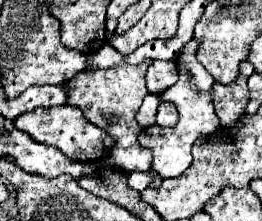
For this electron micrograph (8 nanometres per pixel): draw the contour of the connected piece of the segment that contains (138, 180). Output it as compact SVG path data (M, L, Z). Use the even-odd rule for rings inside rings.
M140 172L130 174L130 178L132 178L132 180L128 180L128 186L132 186L132 188L138 190L138 192L142 192L144 188L148 188L148 184L150 184L150 176L144 176L144 174L140 174Z

